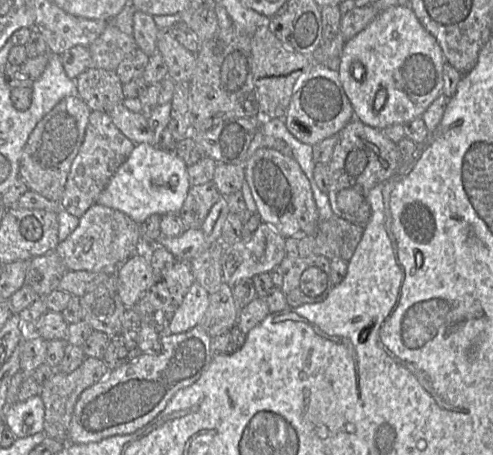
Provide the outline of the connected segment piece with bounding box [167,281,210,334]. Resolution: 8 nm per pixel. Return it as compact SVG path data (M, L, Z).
M195 281L175 311L167 333L179 334L200 325L209 304L210 294Z

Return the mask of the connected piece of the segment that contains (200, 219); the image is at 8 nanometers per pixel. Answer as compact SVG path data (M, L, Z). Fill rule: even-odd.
M212 181L191 186L178 215L185 230L201 229L211 208L223 197Z

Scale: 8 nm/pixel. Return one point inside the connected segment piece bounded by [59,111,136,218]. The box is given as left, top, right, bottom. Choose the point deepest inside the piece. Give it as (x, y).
(105, 148)

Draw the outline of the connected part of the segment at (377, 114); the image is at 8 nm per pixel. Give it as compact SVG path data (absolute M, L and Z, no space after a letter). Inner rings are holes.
M396 5L382 11L362 31L346 41L340 54L338 76L352 105L354 118L373 128L405 124L422 117L430 104L442 93L445 59L436 39L422 26L409 5ZM360 62L365 68L363 80L355 80L350 65Z

